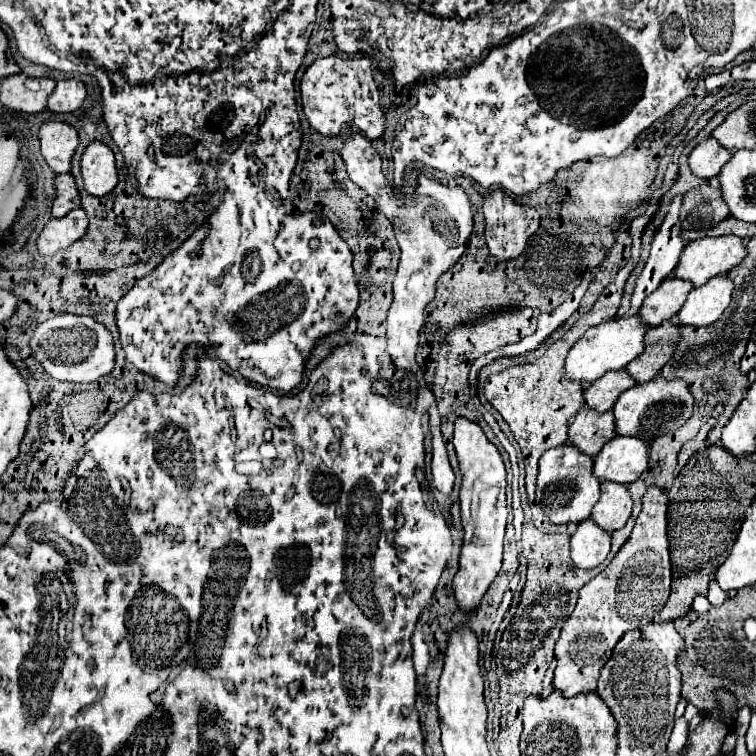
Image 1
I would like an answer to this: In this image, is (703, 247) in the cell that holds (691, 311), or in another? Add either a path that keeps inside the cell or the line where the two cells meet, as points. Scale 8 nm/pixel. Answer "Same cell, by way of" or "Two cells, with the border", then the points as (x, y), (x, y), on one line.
Two cells, with the border (693, 287), (704, 286), (704, 284), (706, 284), (706, 282), (708, 282), (710, 278), (726, 275)

